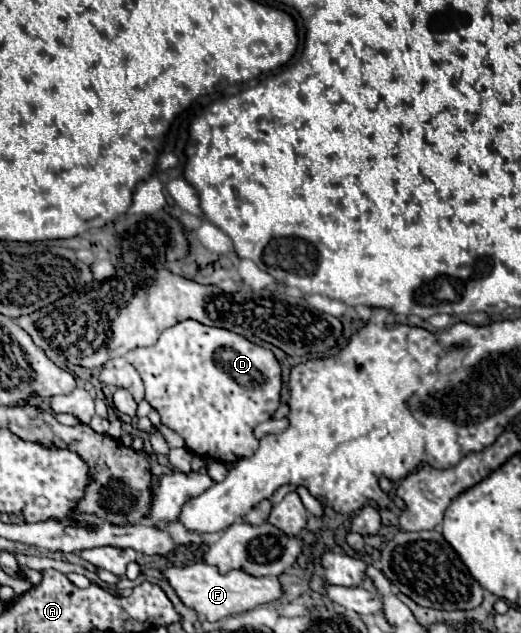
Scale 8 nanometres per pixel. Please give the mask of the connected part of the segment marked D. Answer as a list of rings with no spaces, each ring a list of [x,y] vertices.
[[[183,320],[167,328],[159,336],[157,344],[137,348],[133,366],[143,378],[145,400],[159,412],[161,422],[185,440],[189,452],[201,458],[231,464],[241,458],[253,456],[253,452],[259,446],[259,440],[253,436],[255,426],[271,418],[279,408],[283,382],[281,382],[281,366],[273,356],[273,352],[225,328],[211,328],[197,320]]]

